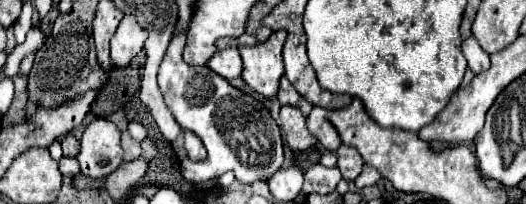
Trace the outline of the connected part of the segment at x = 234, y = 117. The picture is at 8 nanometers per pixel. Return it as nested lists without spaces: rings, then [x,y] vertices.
[[[186,33],[176,35],[170,41],[170,47],[160,65],[158,83],[180,127],[196,133],[208,149],[208,157],[202,163],[186,167],[186,179],[198,185],[208,179],[220,177],[226,171],[232,171],[240,183],[270,179],[270,175],[274,175],[284,163],[282,137],[276,121],[270,117],[268,109],[252,95],[232,87],[226,79],[216,75],[208,67],[188,65],[182,59],[184,43]]]

